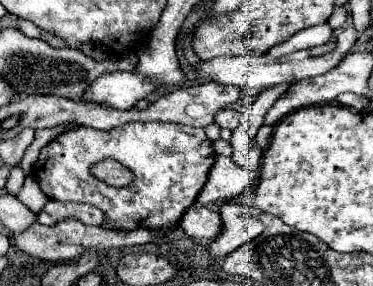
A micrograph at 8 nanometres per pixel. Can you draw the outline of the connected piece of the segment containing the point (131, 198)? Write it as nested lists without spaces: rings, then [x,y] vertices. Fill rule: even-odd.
[[[147,122],[125,124],[103,132],[89,126],[77,126],[65,130],[41,148],[39,160],[33,164],[33,176],[49,198],[97,206],[109,216],[111,228],[115,230],[151,228],[165,232],[175,228],[187,208],[197,200],[213,162],[215,150],[203,128],[171,122]],[[105,158],[117,160],[129,168],[135,176],[133,182],[115,188],[95,178],[91,166]]]

